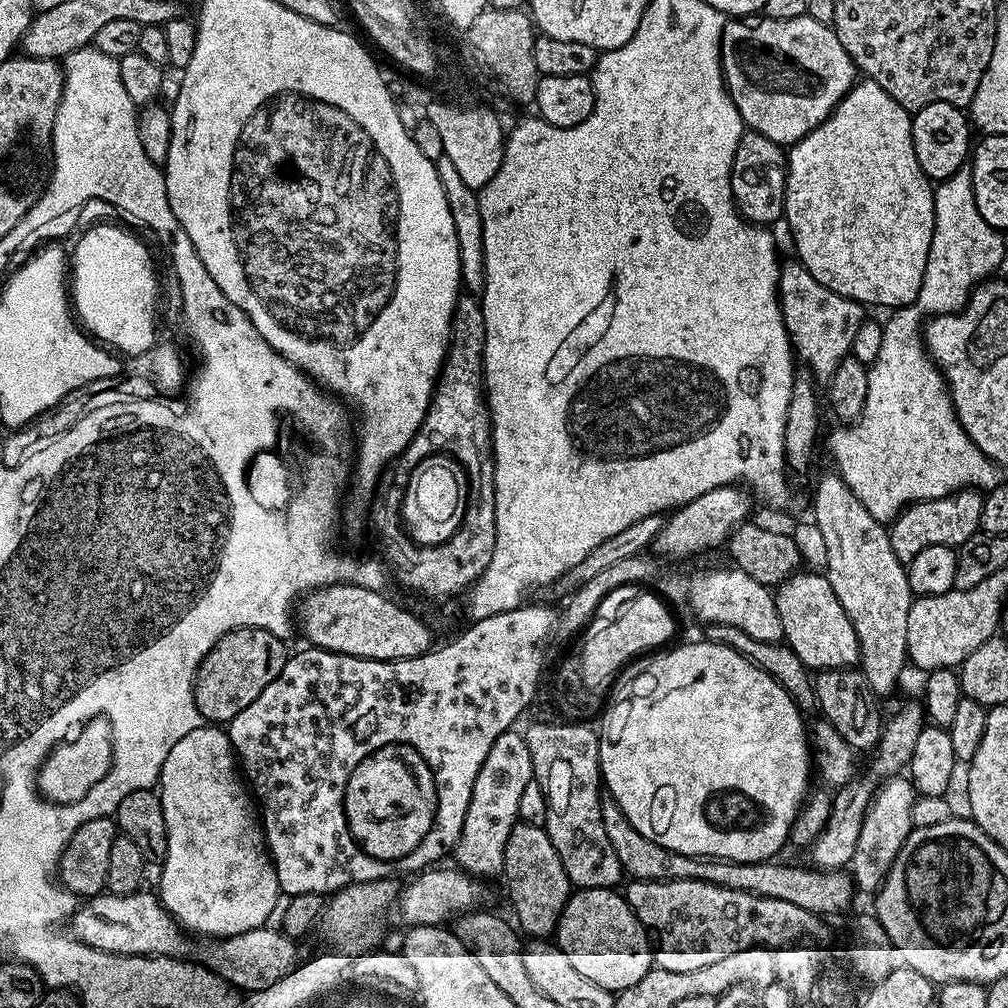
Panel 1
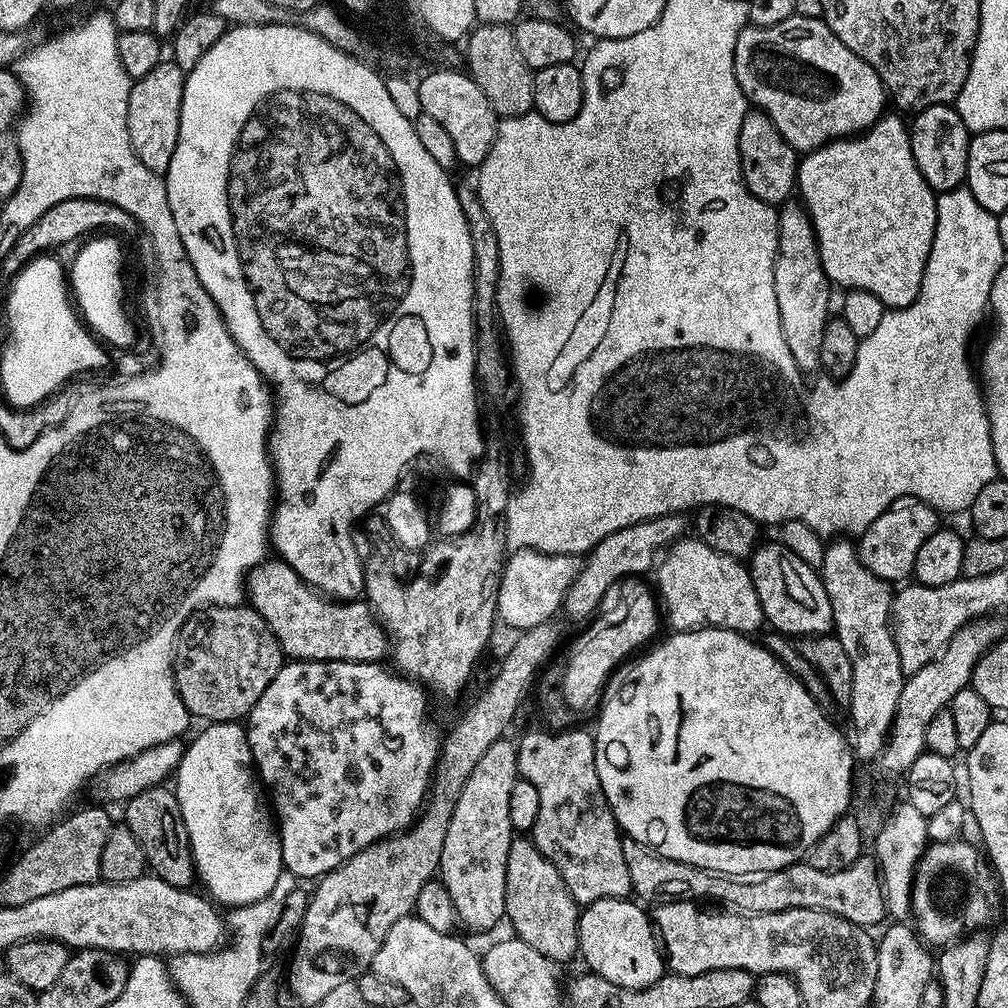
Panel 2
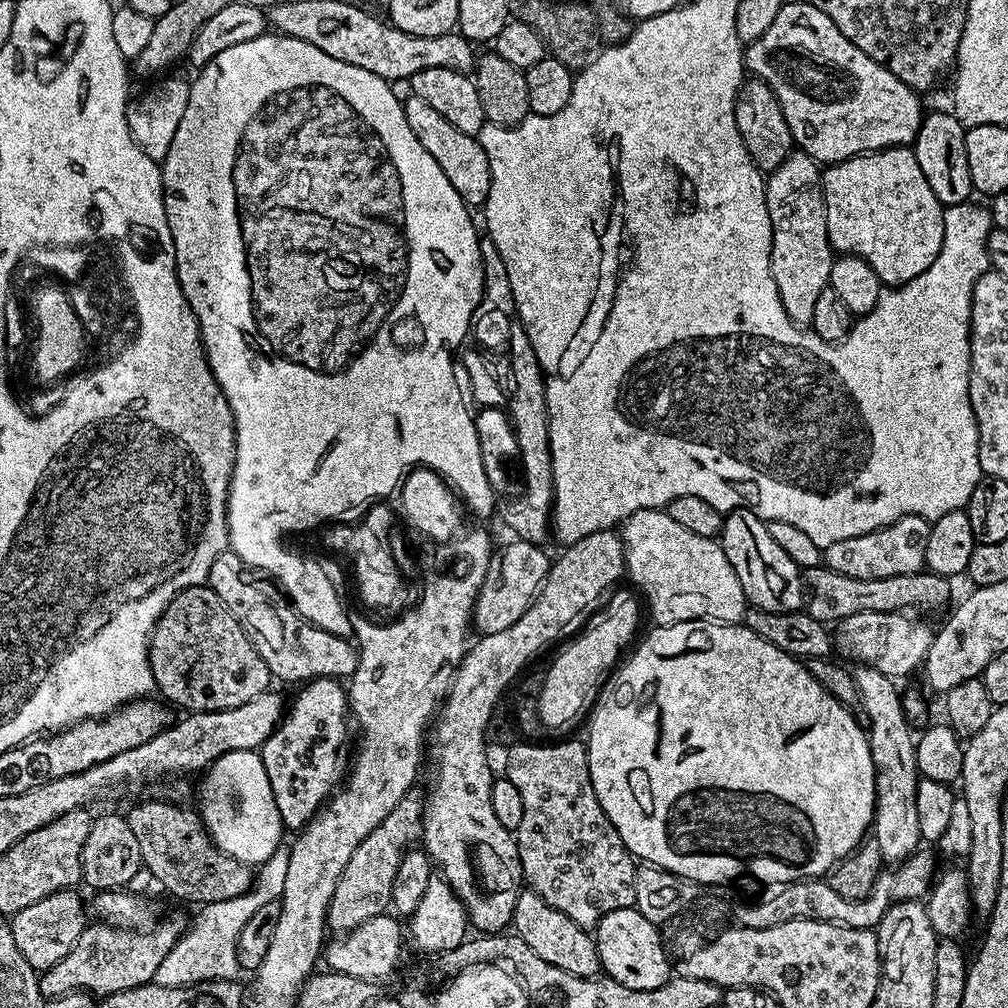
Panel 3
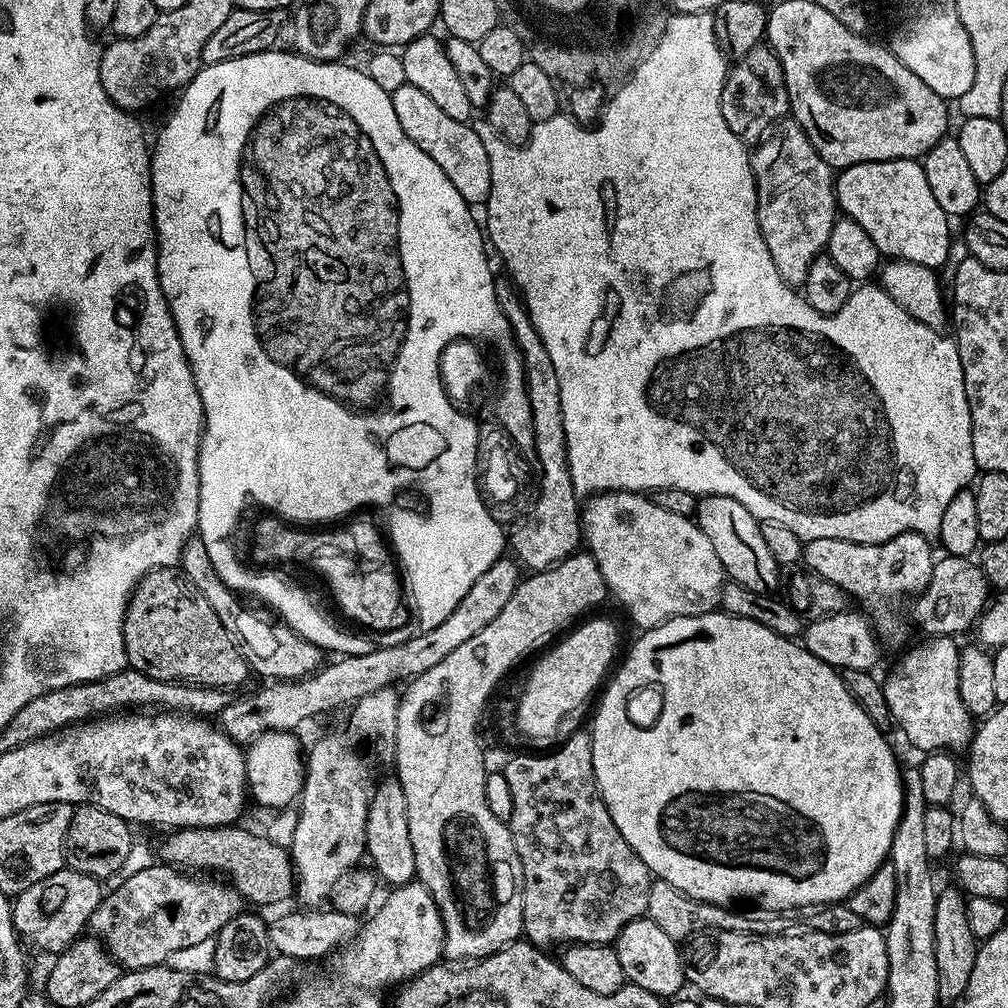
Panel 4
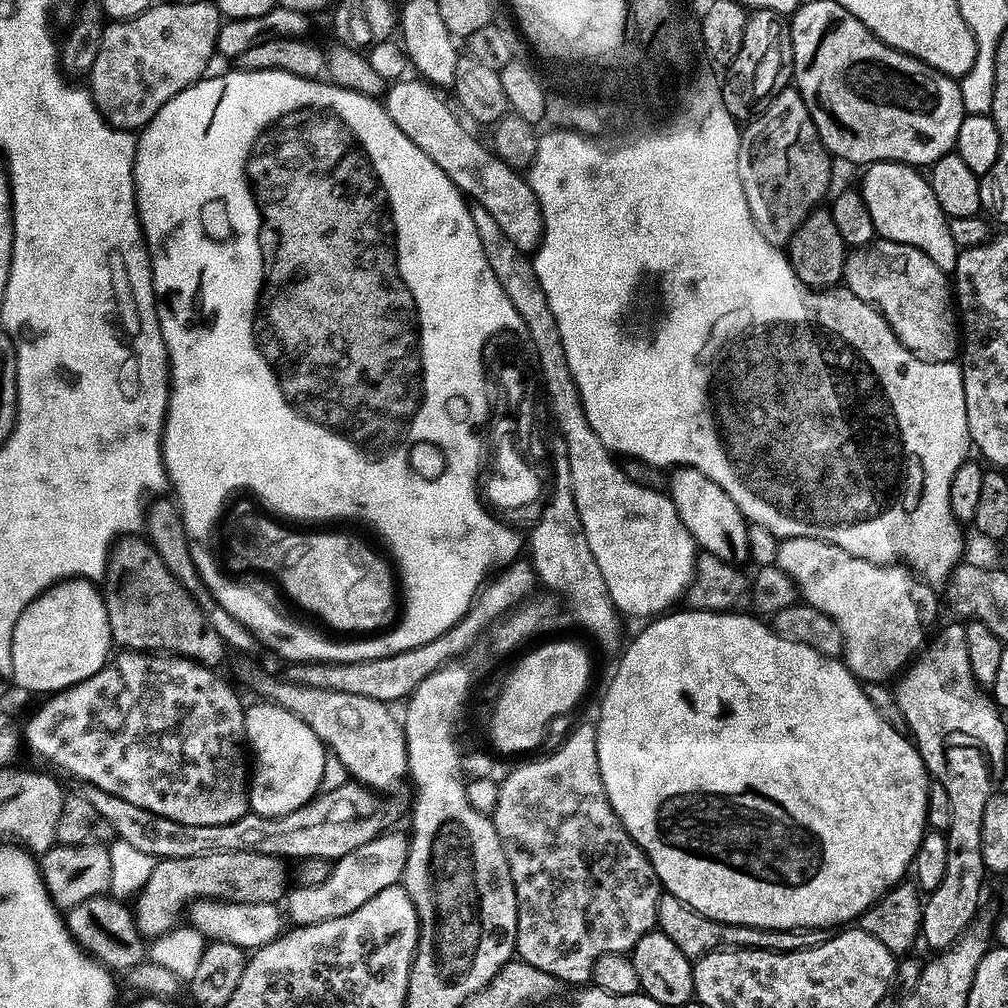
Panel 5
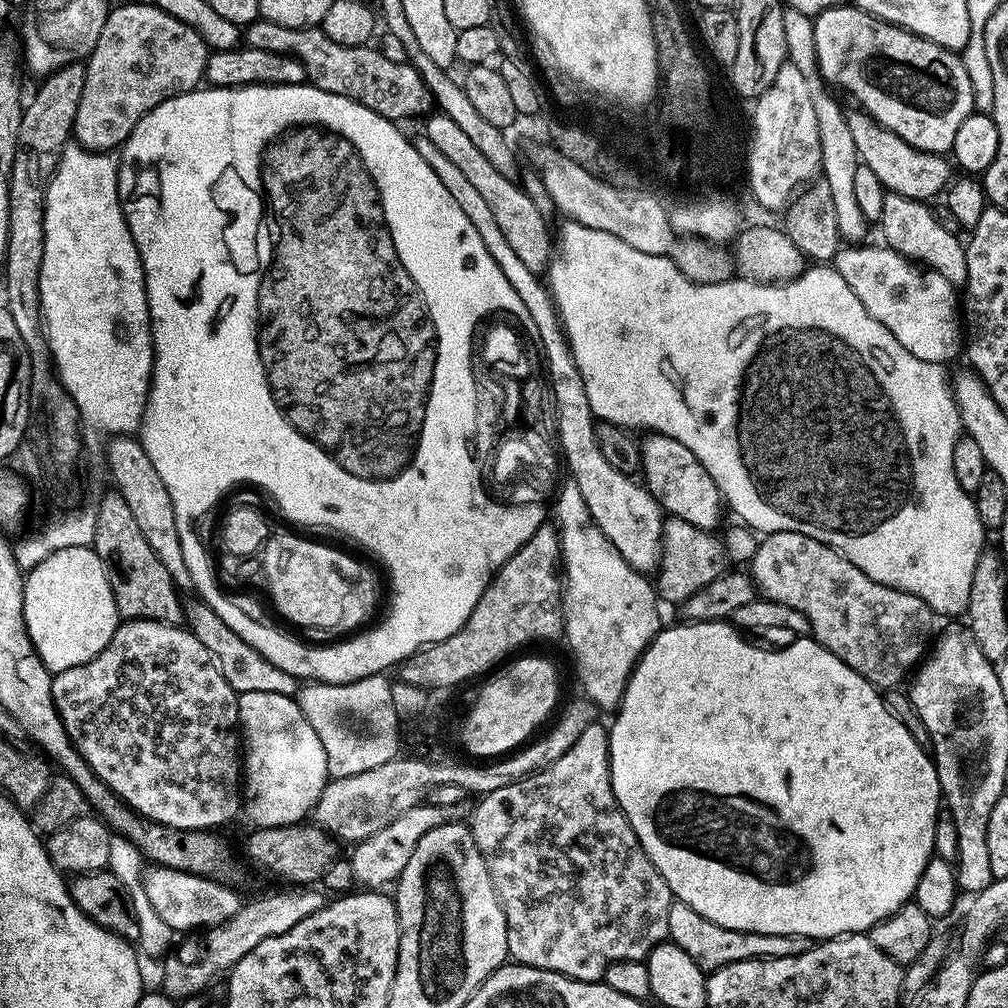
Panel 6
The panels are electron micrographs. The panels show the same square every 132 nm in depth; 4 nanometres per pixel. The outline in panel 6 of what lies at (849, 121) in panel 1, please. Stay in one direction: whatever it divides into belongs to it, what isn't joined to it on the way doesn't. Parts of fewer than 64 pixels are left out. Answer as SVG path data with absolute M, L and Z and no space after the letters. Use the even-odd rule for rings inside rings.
M888 192L882 206L882 218L878 221L878 228L884 235L883 243L907 256L909 260L917 261L926 268L932 268L955 286L963 286L966 282L965 245L959 235L946 230L939 215L935 211L931 212L928 207L925 201Z

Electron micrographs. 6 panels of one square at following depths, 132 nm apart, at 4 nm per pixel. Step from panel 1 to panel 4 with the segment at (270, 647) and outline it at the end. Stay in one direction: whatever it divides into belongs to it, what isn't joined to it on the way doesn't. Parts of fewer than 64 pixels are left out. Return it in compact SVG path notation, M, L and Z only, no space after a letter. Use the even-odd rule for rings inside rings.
M156 568L140 579L124 615L124 645L128 667L155 680L236 690L250 677L247 655L218 622L210 602L176 568Z

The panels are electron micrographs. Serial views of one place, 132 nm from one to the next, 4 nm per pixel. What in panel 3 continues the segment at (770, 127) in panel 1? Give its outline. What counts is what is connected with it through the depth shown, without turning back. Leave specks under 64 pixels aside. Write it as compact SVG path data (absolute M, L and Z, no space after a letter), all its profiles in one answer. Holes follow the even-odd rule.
M810 2L781 3L770 30L747 45L744 63L755 79L765 80L770 90L774 90L795 147L821 166L866 152L911 145L926 115L925 109L920 109L921 97L914 89L894 78L886 66L862 54Z

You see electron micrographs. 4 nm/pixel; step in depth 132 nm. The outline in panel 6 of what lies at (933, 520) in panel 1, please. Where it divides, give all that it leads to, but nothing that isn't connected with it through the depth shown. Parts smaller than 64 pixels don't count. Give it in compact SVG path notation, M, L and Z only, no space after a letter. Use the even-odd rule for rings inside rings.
M797 532L767 533L767 535L760 540L758 550L754 554L754 558L750 561L750 575L757 593L759 593L763 599L782 602L782 606L790 606L790 610L798 610L798 614L806 614L811 639L817 640L826 650L830 650L830 654L834 654L842 662L846 662L846 666L850 666L850 670L862 674L862 678L866 678L872 684L875 684L877 689L887 690L897 687L897 685L901 683L900 679L902 679L904 675L907 677L909 673L921 663L922 657L929 647L930 637L933 635L932 620L934 621L934 613L930 610L930 606L926 606L926 602L922 602L922 598L918 598L914 594L903 592L897 588L882 586L882 582L874 582L874 578L862 574L862 570L858 570L858 566L854 566L854 562L847 560L841 552L835 552L830 546L826 546L806 534L798 534Z

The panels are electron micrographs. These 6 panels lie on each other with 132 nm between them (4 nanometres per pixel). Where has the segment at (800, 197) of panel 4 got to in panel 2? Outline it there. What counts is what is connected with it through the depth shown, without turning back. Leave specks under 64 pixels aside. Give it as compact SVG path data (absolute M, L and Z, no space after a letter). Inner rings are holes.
M785 202L778 208L778 246L776 258L772 262L772 273L774 294L778 298L782 338L786 338L786 346L790 346L790 354L794 354L794 362L801 373L808 374L820 368L822 330L826 330L830 319L828 303L832 300L833 289L830 287L826 270L822 270L822 258L812 220L803 203L792 203Z

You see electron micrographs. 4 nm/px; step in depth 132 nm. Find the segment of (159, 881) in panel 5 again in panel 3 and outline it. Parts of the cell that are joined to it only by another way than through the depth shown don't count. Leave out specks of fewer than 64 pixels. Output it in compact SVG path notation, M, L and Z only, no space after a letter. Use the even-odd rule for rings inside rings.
M164 920L160 925L157 923L147 930L116 928L112 924L95 923L84 927L78 942L74 942L70 954L66 954L62 962L39 973L41 997L55 998L65 996L67 992L87 992L103 998L115 992L153 983L155 970L182 935L182 927L180 928L176 920Z

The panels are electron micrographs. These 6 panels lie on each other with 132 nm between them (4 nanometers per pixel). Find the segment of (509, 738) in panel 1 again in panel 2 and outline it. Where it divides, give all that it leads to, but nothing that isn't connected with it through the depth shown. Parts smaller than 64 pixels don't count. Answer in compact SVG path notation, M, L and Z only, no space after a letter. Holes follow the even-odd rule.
M502 738L478 758L470 778L462 786L456 799L454 810L450 814L450 826L446 826L446 842L442 842L442 858L438 878L454 902L456 919L461 925L473 928L476 932L488 932L499 920L505 919L506 906L506 858L514 839L514 829L510 822L510 793L514 791L514 782L518 778L518 758L516 744Z

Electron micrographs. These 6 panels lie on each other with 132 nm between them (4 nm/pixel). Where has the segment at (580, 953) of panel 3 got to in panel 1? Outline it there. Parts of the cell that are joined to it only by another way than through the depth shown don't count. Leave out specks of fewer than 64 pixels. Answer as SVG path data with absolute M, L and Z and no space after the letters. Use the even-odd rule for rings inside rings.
M517 822L514 830L510 830L504 851L502 880L508 883L508 896L512 899L512 912L516 915L519 931L525 937L551 937L574 886L569 882L562 858L558 858L558 850L554 850L554 842L550 842L545 828Z

